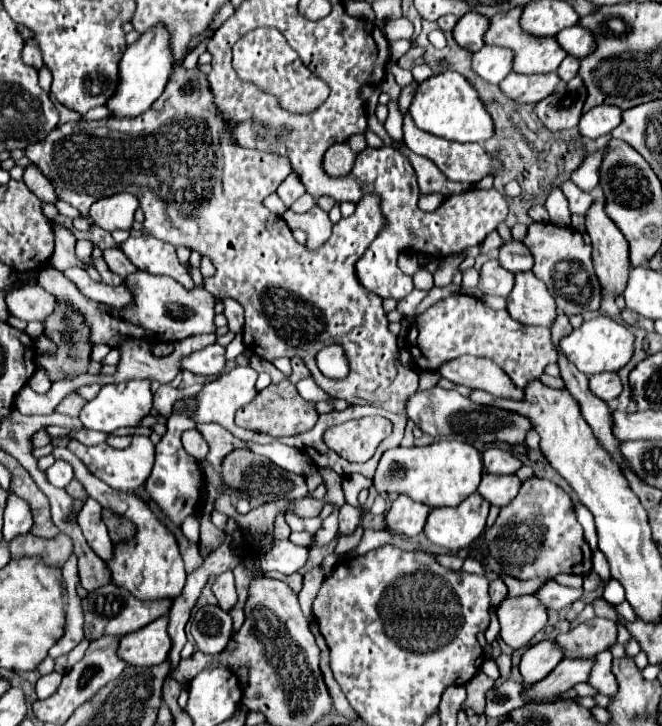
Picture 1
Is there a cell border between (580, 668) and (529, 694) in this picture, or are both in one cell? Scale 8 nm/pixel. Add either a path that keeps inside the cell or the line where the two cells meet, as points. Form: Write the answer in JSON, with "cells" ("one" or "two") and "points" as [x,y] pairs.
{"cells":"one","points":[[555,684]]}

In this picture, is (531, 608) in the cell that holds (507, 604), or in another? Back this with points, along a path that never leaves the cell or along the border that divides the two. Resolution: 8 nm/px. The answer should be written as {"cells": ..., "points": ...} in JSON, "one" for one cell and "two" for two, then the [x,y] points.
{"cells":"one","points":[[520,604]]}

